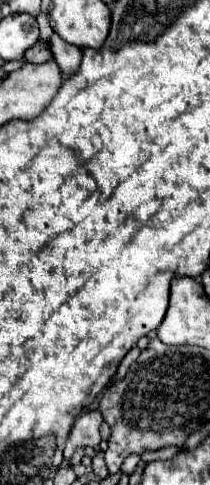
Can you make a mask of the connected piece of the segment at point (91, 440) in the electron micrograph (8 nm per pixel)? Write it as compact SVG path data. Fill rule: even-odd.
M91 410L89 414L81 414L71 432L69 432L69 438L67 438L67 444L65 444L65 460L69 460L75 452L77 446L85 446L85 448L93 448L97 450L99 448L99 442L101 442L101 436L99 436L99 426L103 424L103 416L99 410Z

